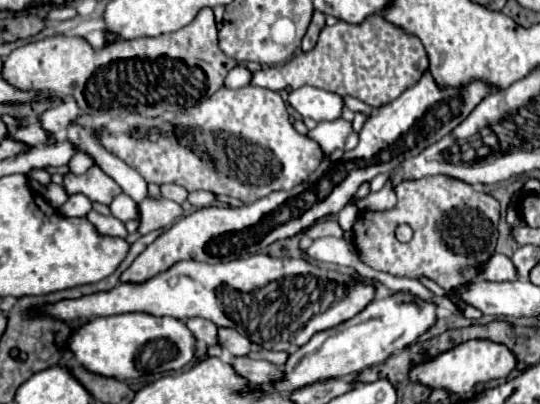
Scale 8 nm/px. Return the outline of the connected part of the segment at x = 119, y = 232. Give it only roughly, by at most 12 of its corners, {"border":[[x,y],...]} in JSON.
{"border":[[87,213],[87,219],[103,235],[127,237],[125,225],[115,217]]}

